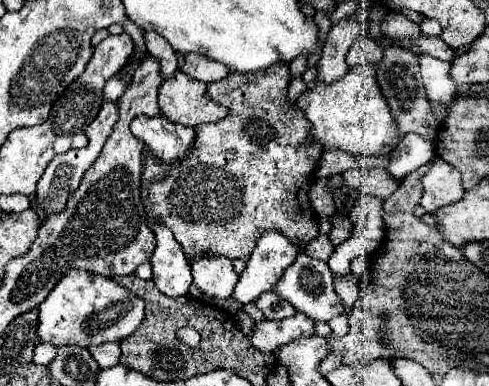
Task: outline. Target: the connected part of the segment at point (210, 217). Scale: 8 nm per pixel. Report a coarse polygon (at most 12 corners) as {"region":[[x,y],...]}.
{"region":[[287,62],[207,84],[229,114],[141,200],[189,260],[319,234],[323,146]]}

